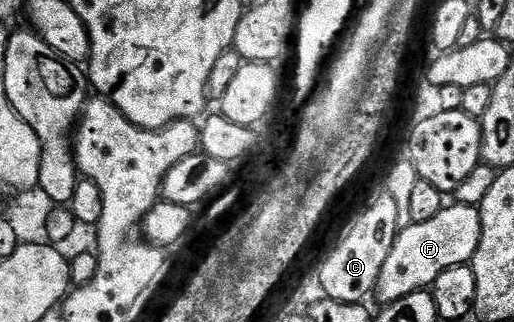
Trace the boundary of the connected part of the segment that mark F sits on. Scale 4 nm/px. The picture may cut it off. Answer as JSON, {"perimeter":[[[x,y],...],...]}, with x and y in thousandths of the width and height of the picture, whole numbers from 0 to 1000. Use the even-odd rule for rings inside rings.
{"perimeter":[[[879,630],[829,693],[802,693],[798,705],[772,724],[767,767],[759,767],[751,817],[743,817],[728,913],[730,932],[757,947],[782,929],[782,916],[831,901],[848,876],[852,854],[860,854],[860,842],[912,820],[932,764],[934,652],[928,640]]]}

